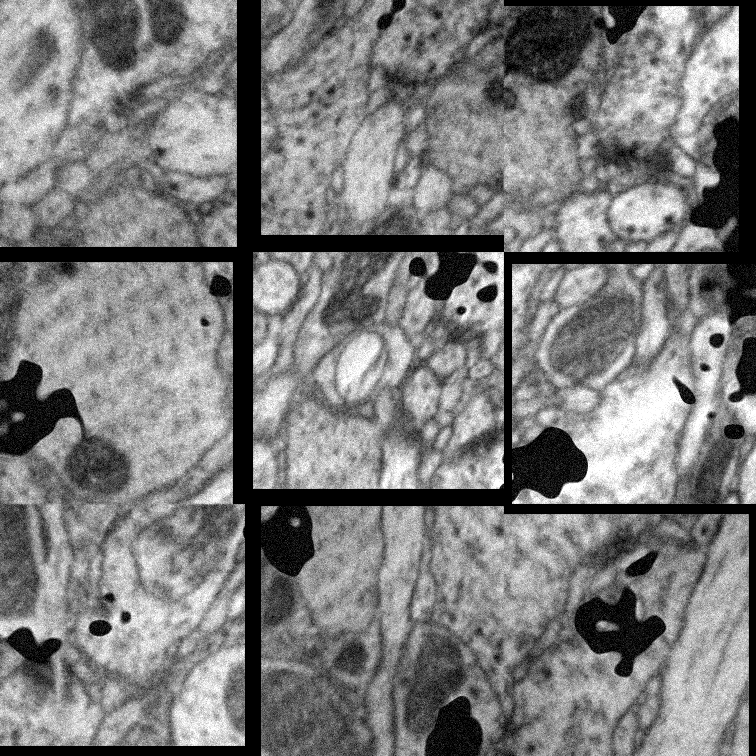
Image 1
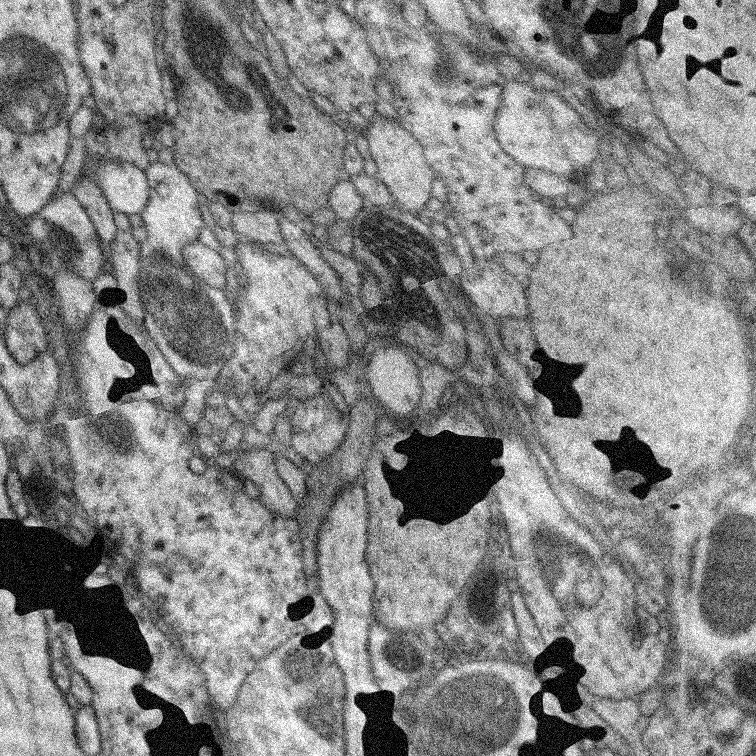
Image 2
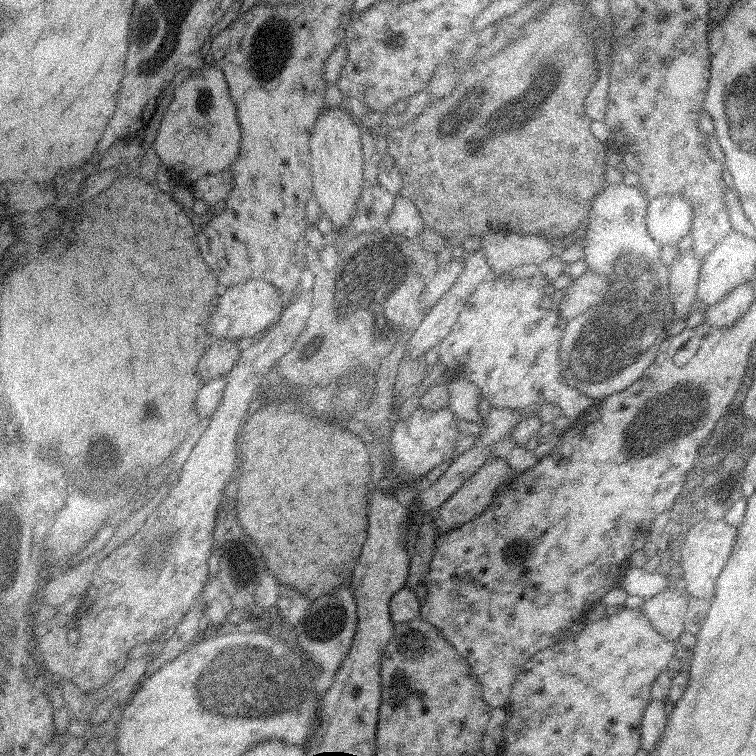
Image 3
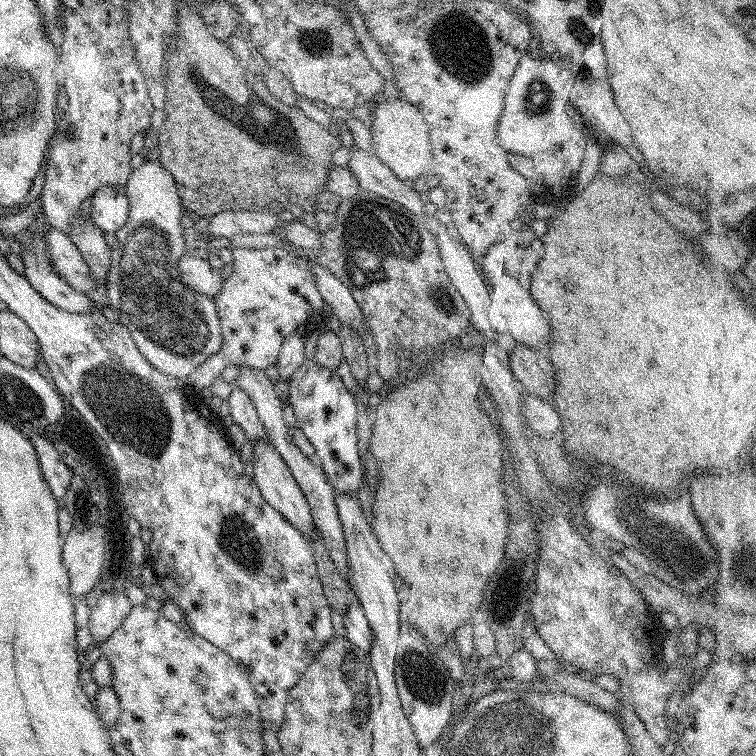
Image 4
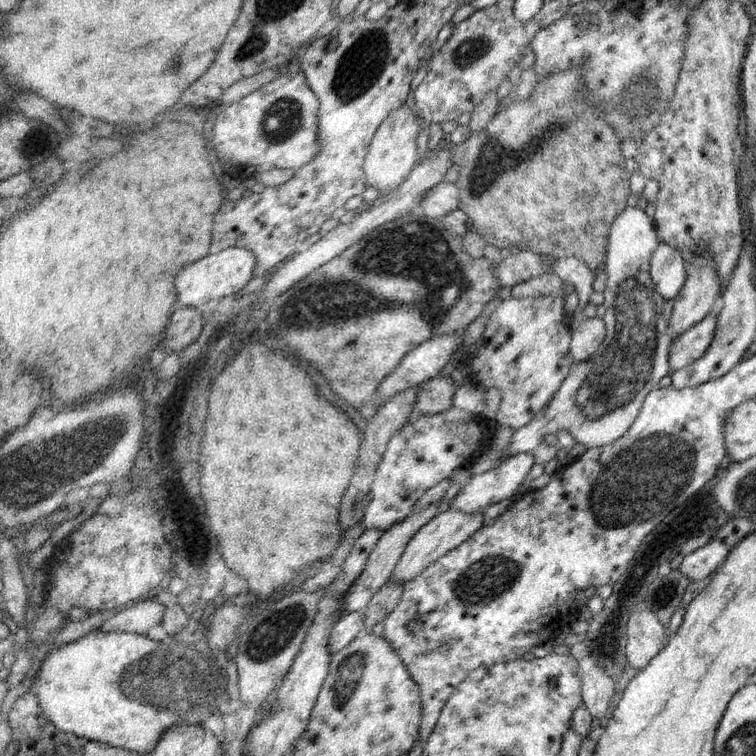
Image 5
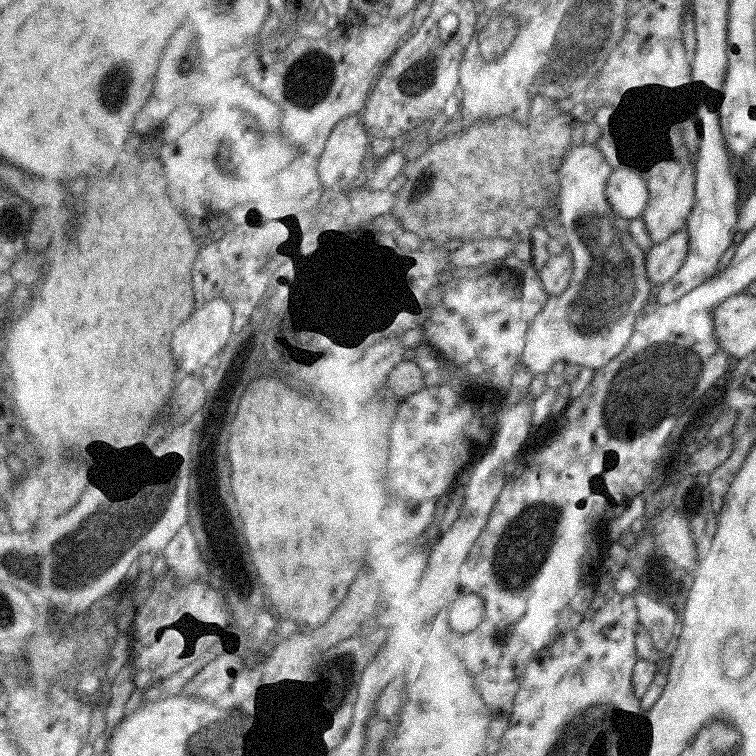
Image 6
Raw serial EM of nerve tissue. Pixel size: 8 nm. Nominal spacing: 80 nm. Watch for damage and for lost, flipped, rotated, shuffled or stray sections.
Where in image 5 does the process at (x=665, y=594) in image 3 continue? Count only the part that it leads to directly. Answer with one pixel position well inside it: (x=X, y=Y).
(x=598, y=687)

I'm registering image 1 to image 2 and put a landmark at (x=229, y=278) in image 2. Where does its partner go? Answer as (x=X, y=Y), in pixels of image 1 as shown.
(x=548, y=296)

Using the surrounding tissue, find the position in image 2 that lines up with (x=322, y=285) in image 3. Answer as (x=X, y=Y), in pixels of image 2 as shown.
(x=448, y=252)

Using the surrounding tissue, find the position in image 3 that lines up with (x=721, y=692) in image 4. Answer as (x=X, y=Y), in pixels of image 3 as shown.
(x=19, y=673)

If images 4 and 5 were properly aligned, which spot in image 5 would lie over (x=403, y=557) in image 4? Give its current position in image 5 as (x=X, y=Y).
(x=310, y=561)

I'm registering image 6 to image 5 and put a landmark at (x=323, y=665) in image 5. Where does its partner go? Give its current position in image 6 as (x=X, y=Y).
(x=385, y=722)

